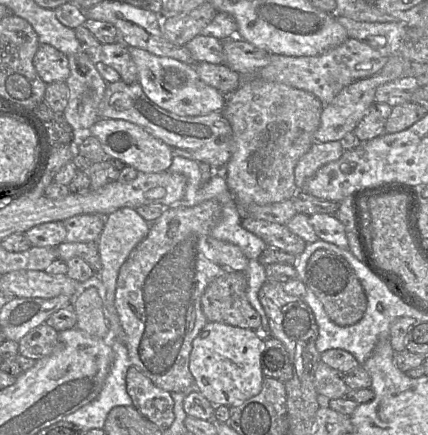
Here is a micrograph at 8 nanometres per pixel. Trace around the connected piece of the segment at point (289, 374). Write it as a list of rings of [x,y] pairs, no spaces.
[[[264,336],[261,368],[265,377],[287,382],[293,377],[293,366],[285,346],[278,339]]]

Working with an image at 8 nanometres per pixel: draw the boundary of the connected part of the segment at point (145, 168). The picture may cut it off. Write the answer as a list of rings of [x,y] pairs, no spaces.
[[[99,119],[86,134],[96,137],[108,155],[121,160],[138,172],[160,173],[168,171],[172,165],[174,154],[170,147],[134,123],[121,119]]]

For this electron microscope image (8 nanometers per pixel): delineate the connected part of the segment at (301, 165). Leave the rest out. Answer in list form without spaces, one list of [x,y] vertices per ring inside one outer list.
[[[341,141],[314,143],[295,166],[297,192],[304,190],[305,183],[324,165],[338,160],[344,149]]]

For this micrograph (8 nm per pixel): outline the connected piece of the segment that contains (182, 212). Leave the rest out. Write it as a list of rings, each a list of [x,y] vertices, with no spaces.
[[[207,200],[192,207],[176,204],[170,208],[166,208],[161,216],[156,221],[151,223],[148,235],[132,250],[127,260],[121,266],[117,277],[115,307],[120,319],[124,334],[124,343],[128,350],[131,365],[135,366],[139,371],[141,371],[157,387],[170,393],[187,393],[189,390],[194,388],[194,377],[189,370],[189,357],[192,350],[192,342],[199,334],[201,329],[208,323],[208,320],[202,311],[201,297],[207,285],[214,278],[219,276],[225,269],[208,258],[208,238],[210,236],[210,231],[219,221],[221,213],[221,205],[215,200]]]

